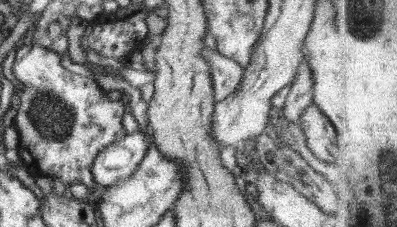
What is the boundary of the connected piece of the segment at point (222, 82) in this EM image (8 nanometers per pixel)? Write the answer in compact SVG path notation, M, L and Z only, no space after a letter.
M202 48L202 57L208 61L215 93L215 102L222 101L232 94L242 82L241 65L216 50Z

